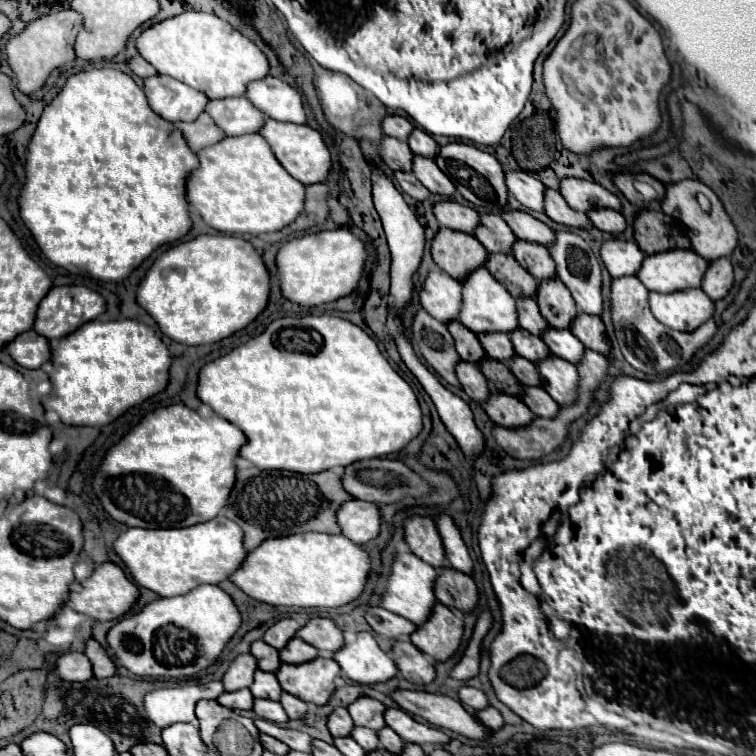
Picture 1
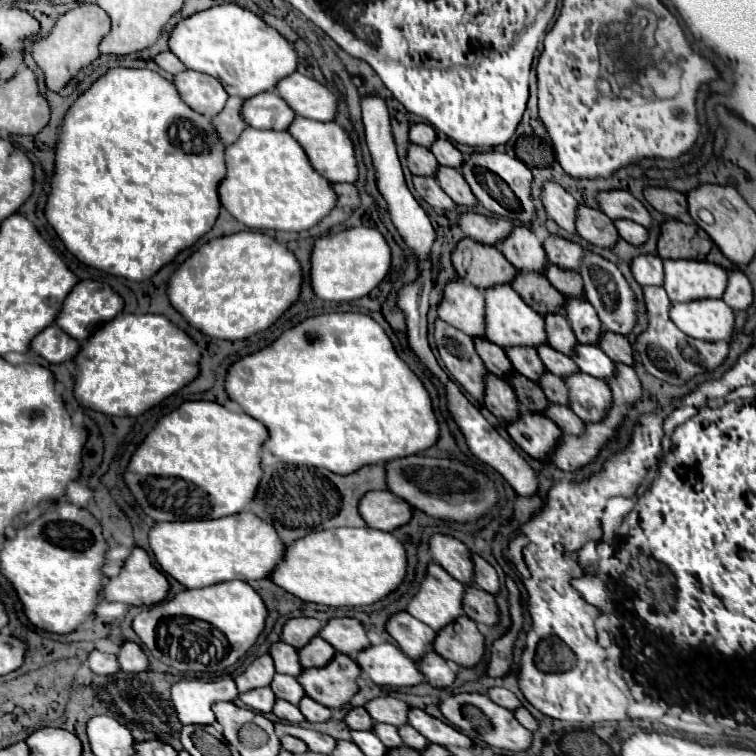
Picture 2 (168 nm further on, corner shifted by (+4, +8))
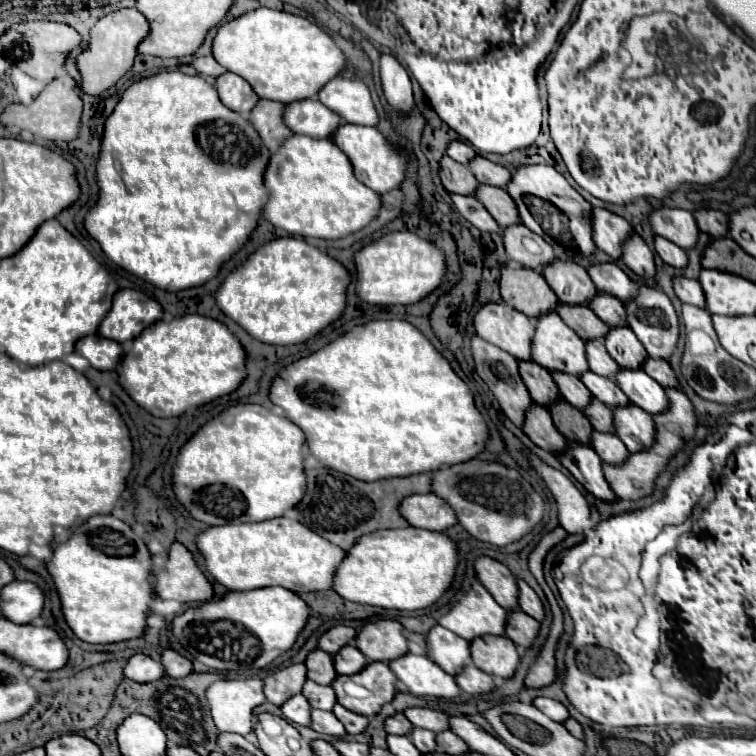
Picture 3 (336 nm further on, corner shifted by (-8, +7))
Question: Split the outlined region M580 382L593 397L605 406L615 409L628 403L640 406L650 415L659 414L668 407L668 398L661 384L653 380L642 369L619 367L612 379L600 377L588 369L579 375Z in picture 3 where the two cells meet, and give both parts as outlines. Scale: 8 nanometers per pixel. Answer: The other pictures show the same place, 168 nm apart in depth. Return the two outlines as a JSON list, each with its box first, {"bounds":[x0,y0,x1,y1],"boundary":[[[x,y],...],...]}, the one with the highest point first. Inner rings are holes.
[{"bounds":[612,367,668,415],"boundary":[[[619,367],[612,376],[613,382],[627,394],[631,404],[636,403],[650,415],[659,414],[668,407],[668,398],[661,384],[642,369]]]},{"bounds":[579,369,630,409],"boundary":[[[588,369],[585,373],[579,375],[580,382],[584,383],[584,387],[588,388],[593,397],[598,398],[605,406],[615,409],[618,406],[625,406],[630,403],[627,394],[607,377],[600,377],[595,372]]]}]

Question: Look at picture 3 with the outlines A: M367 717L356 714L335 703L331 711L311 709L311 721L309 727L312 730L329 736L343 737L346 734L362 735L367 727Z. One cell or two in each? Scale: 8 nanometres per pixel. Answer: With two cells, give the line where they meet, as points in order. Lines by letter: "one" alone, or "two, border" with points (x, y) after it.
A: two, border (331, 710), (340, 722), (347, 733)

